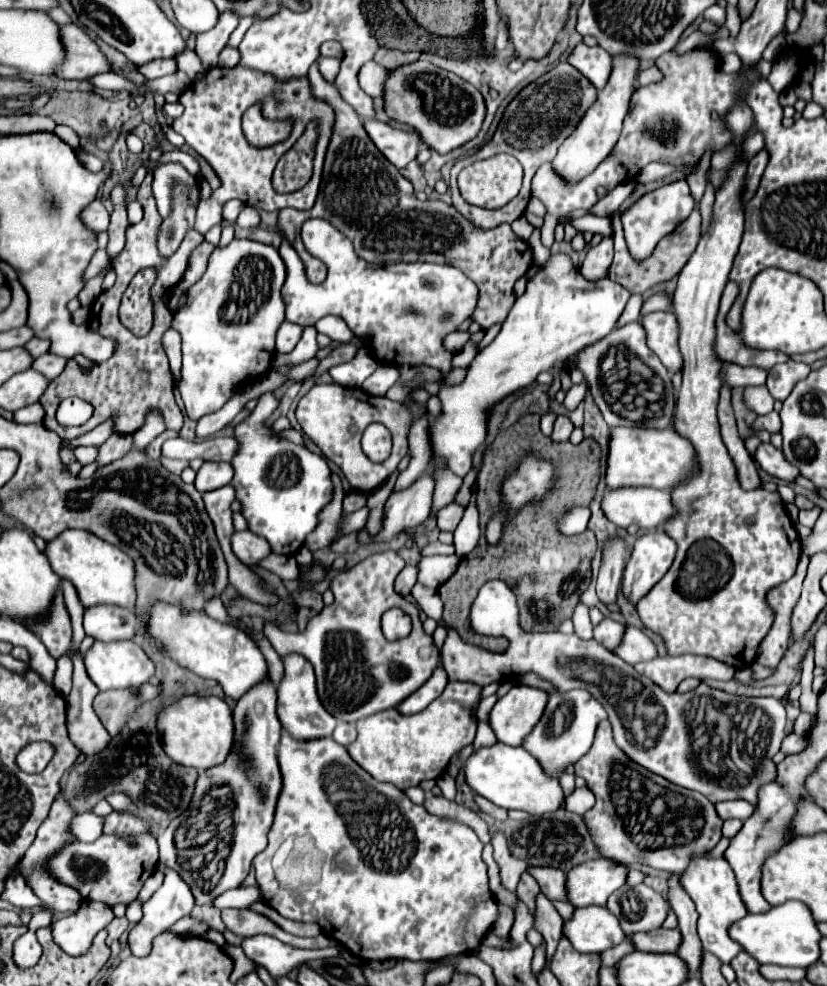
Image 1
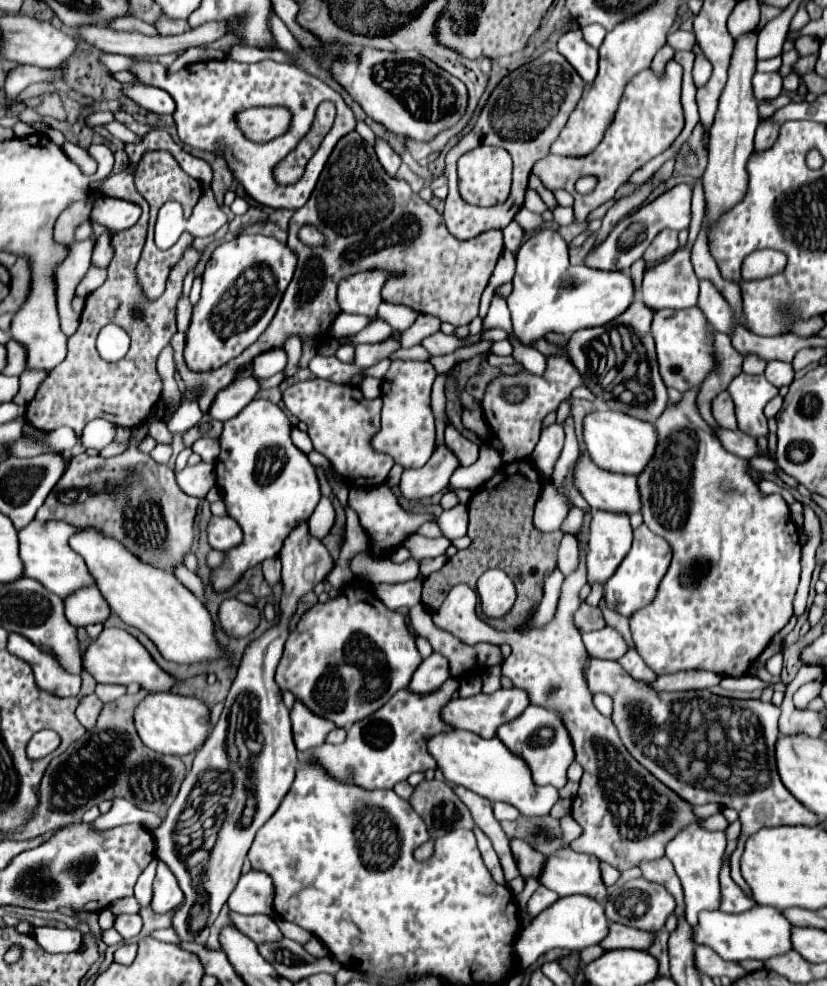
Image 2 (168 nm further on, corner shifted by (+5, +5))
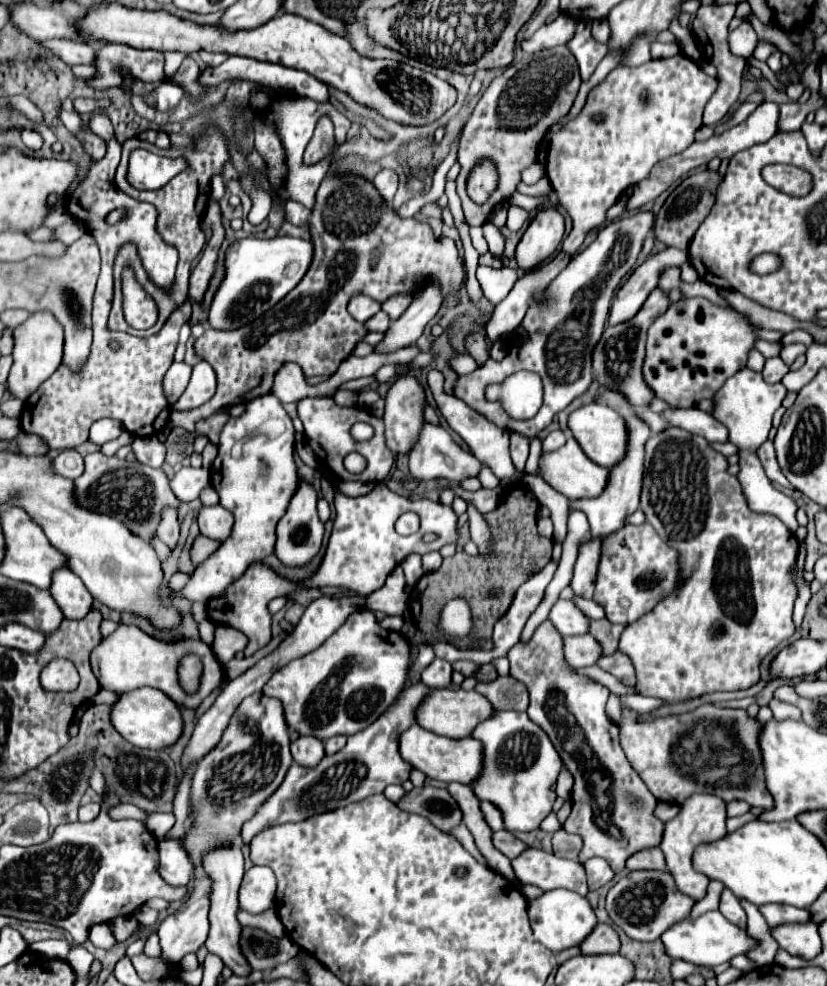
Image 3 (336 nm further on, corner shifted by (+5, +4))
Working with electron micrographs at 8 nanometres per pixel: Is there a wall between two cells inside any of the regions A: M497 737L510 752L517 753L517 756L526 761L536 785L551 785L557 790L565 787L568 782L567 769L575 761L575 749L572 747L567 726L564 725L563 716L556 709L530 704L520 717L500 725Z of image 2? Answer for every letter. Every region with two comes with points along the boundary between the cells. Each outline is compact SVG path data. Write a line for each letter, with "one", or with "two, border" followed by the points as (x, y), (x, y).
A: one

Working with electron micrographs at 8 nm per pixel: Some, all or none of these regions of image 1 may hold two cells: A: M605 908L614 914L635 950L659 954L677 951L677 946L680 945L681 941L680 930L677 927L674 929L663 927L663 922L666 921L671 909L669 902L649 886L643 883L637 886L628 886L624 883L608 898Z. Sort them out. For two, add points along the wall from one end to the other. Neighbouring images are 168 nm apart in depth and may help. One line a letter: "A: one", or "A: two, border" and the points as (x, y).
A: two, border (662, 927), (660, 926), (649, 932), (631, 933), (628, 936)

